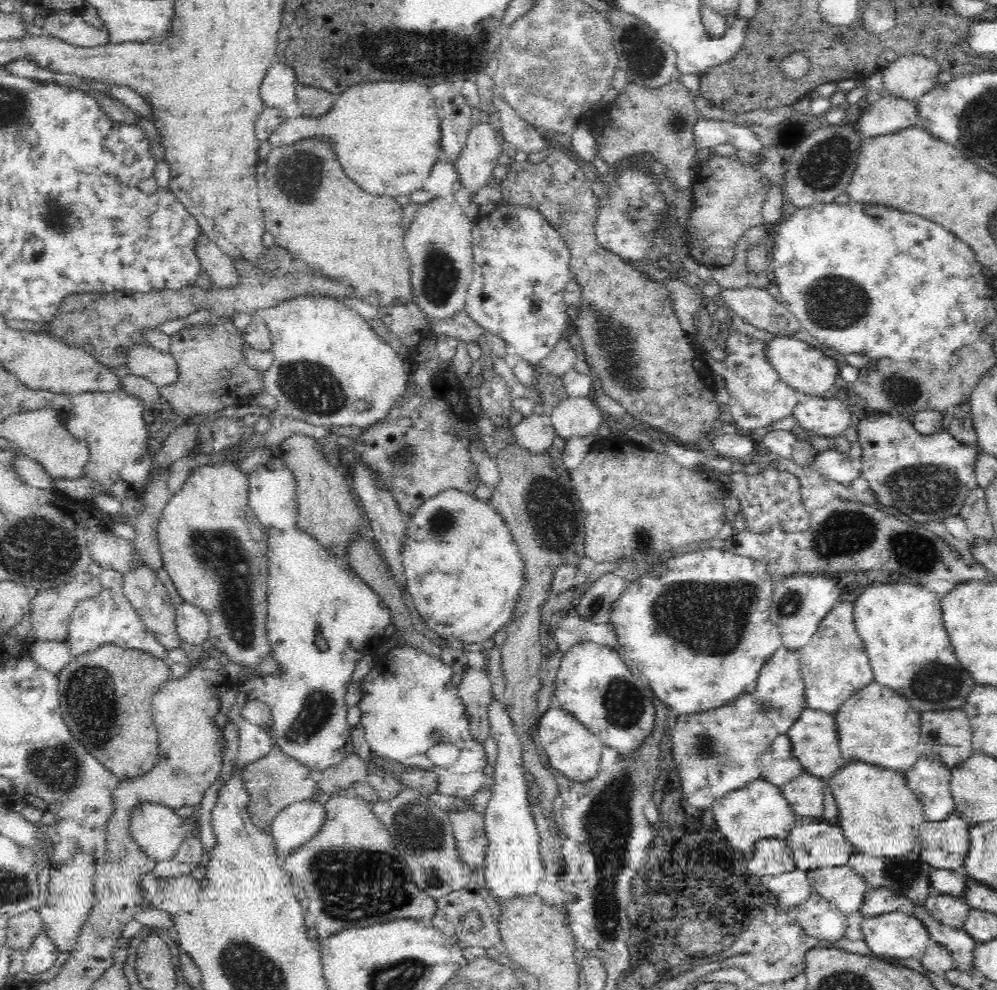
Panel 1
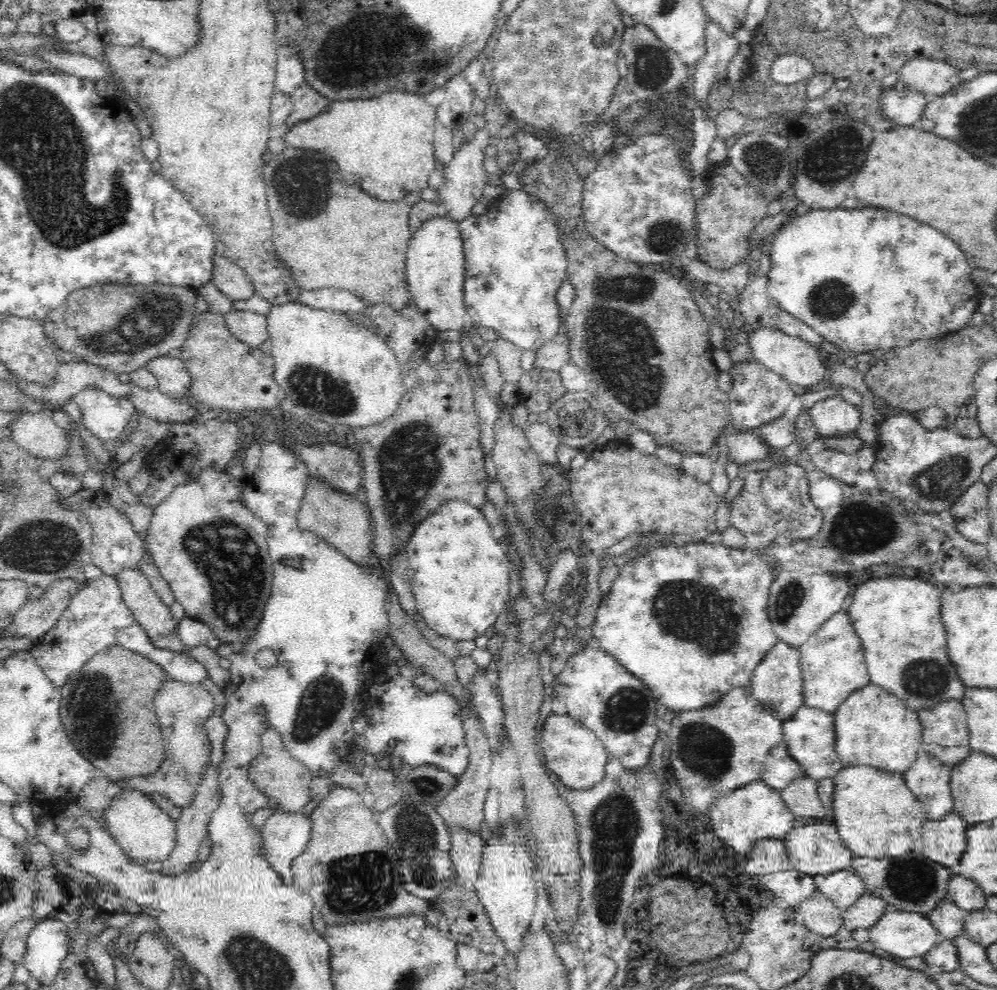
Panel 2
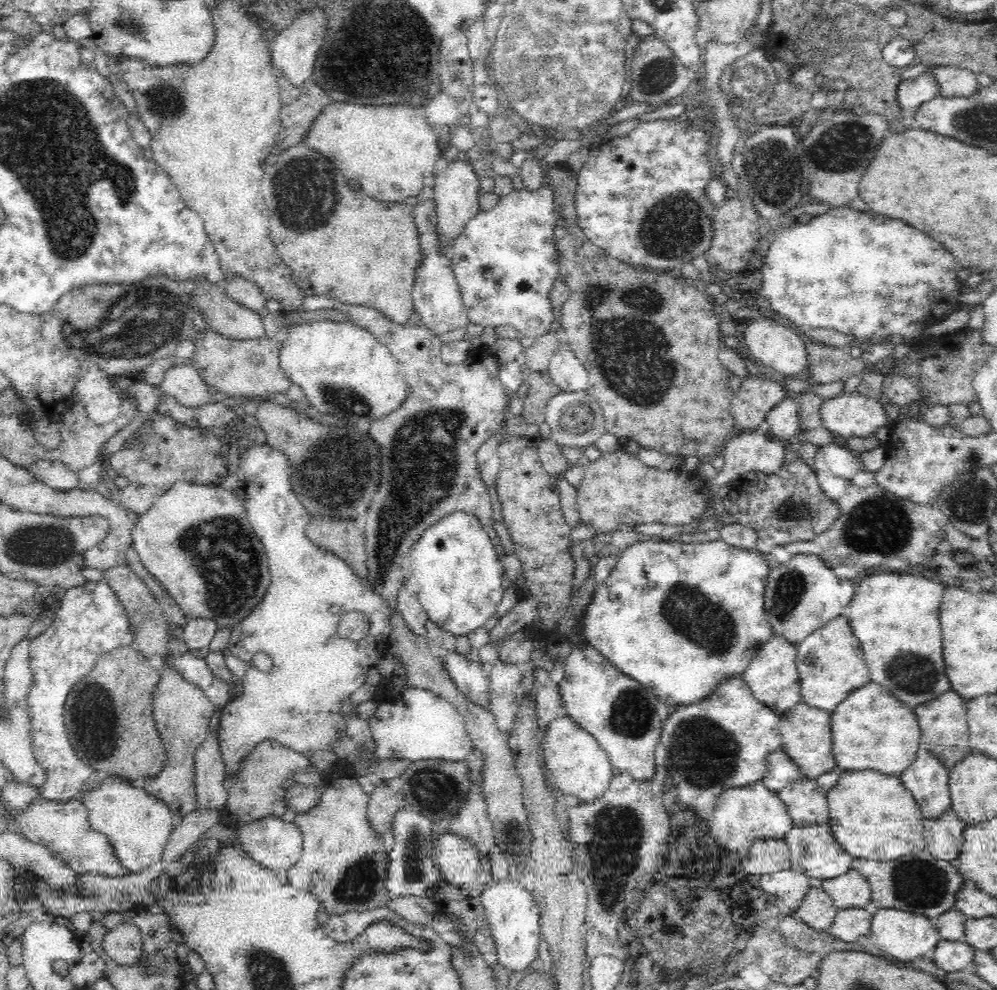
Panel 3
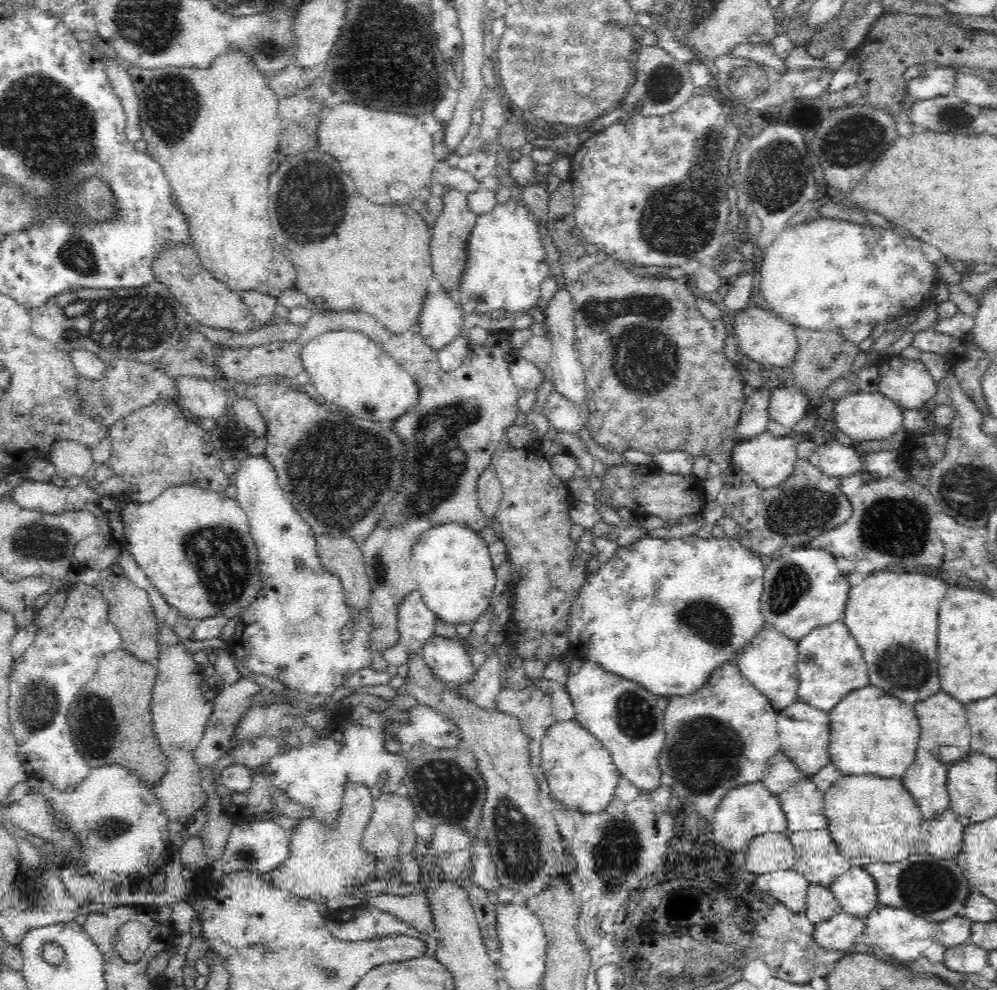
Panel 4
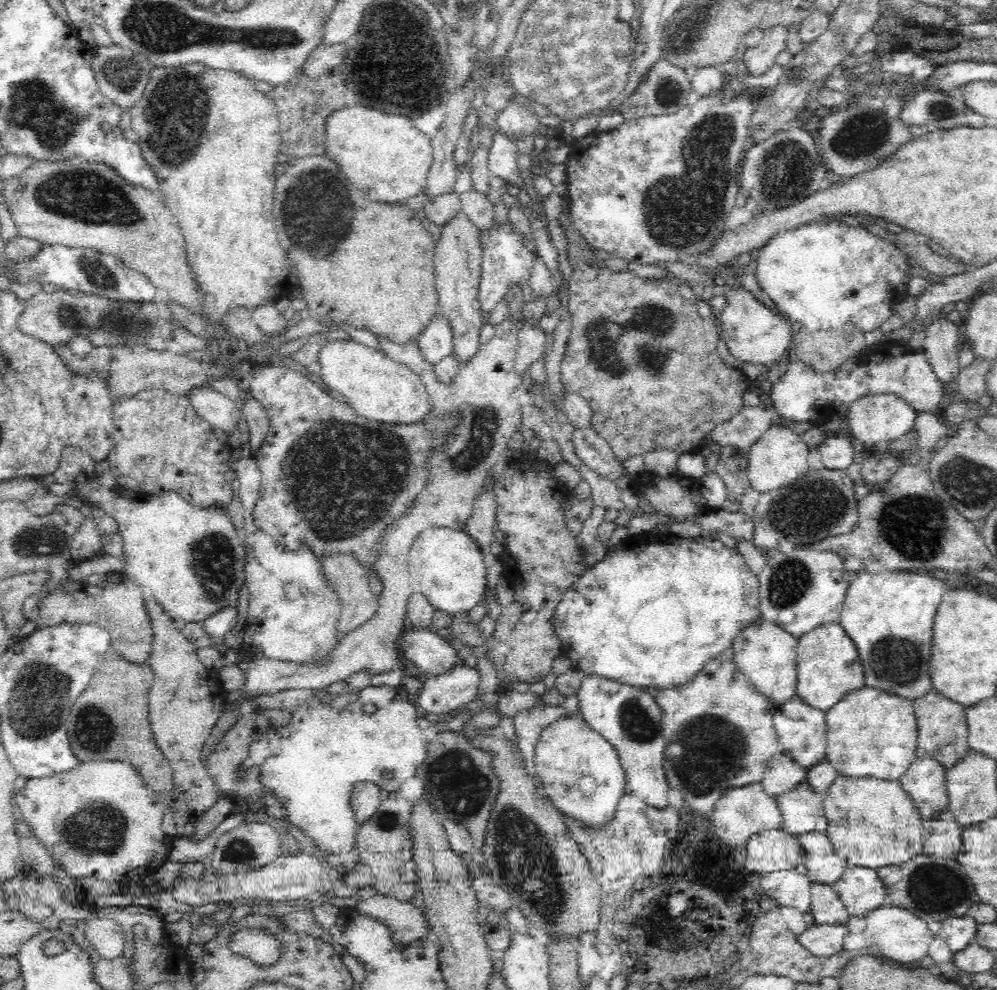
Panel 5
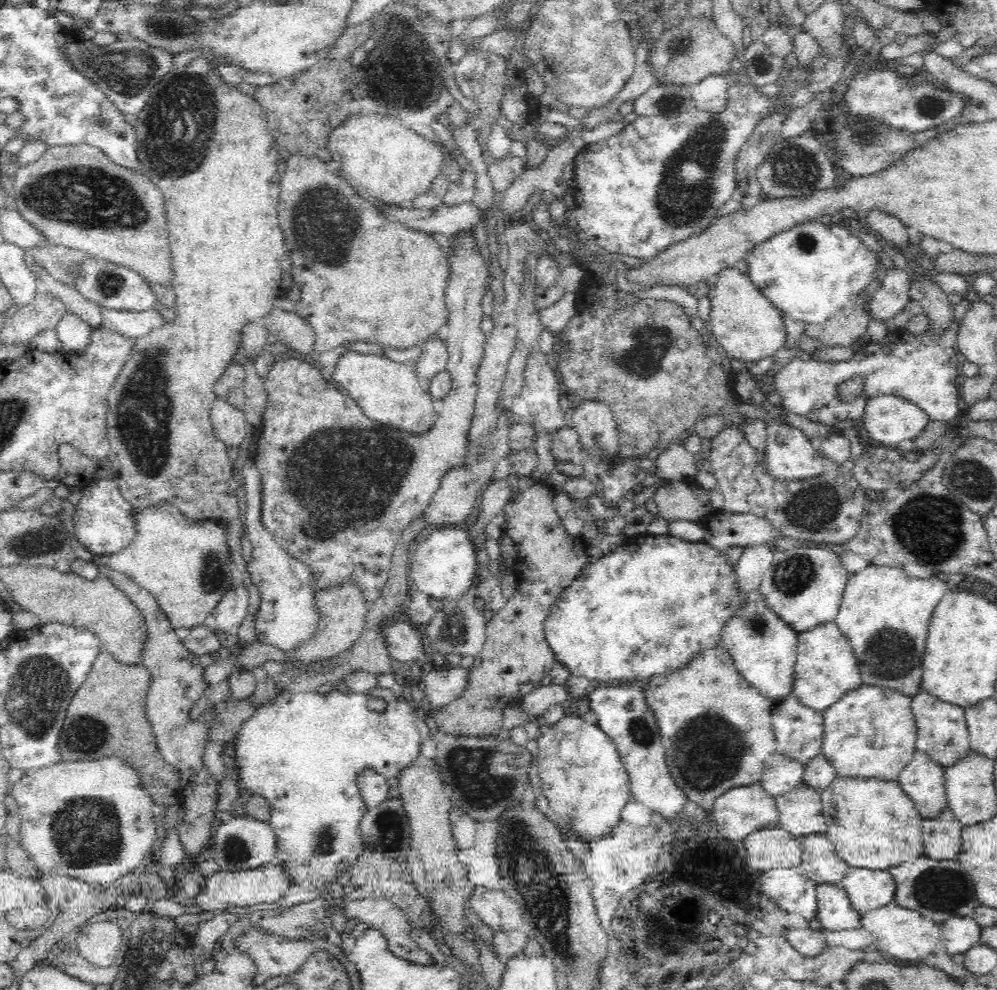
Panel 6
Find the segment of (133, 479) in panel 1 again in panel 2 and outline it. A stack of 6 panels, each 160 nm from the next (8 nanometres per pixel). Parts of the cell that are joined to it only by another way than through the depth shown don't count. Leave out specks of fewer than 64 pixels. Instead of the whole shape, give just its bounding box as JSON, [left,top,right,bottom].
[71,385,137,451]

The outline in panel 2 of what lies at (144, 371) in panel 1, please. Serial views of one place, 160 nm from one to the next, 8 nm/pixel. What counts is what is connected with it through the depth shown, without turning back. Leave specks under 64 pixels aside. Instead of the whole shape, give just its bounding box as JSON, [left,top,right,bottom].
[146,356,192,400]

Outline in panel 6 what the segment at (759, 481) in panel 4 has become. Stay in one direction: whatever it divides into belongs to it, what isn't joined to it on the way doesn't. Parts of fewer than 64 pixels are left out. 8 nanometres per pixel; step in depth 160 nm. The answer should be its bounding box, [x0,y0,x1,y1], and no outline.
[763,420,824,481]

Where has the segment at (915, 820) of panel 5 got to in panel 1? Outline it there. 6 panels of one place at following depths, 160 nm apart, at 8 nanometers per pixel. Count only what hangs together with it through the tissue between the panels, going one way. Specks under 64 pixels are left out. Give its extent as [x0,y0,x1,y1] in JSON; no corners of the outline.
[827,762,926,857]

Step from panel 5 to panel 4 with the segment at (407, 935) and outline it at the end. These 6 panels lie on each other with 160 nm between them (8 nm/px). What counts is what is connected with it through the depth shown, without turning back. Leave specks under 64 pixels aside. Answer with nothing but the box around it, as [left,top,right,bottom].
[365,893,437,935]

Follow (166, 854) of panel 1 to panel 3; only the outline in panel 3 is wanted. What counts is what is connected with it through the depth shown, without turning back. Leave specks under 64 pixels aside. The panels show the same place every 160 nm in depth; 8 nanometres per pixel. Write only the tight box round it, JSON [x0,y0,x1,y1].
[79,774,173,874]

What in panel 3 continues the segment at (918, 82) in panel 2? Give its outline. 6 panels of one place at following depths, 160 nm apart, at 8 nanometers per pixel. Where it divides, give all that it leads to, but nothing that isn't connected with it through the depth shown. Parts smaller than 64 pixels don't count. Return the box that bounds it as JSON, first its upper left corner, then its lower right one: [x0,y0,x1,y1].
[923,65,981,97]

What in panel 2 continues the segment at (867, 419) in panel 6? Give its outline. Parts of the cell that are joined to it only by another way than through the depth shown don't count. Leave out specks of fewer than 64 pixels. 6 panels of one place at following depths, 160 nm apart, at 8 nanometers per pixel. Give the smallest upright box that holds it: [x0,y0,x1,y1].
[809,396,862,437]

